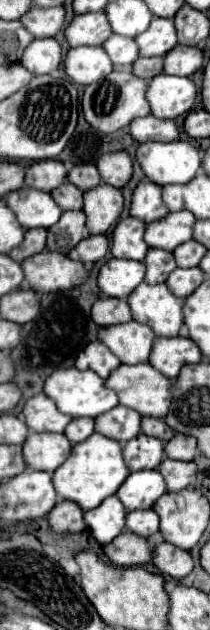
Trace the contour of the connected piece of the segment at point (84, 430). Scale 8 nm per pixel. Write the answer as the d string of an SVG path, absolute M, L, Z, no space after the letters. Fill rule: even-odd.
M80 417L80 419L72 419L72 421L66 425L64 435L68 437L68 441L80 443L80 441L84 441L86 437L90 437L92 431L94 431L94 419Z

